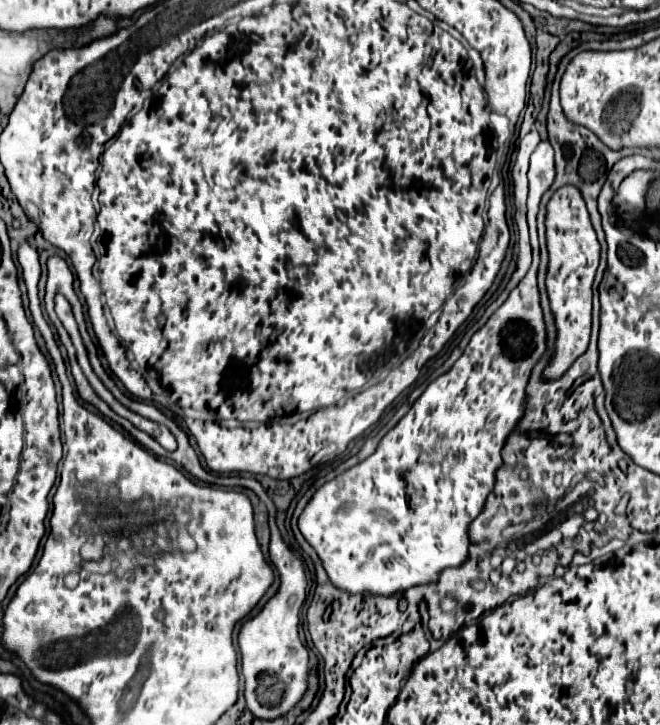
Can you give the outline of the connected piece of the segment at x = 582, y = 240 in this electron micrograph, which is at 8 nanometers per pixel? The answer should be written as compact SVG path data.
M575 186L559 188L547 204L547 292L557 324L557 348L551 366L545 368L547 378L559 378L567 366L587 350L591 334L591 284L599 264L599 242L589 220L585 202Z

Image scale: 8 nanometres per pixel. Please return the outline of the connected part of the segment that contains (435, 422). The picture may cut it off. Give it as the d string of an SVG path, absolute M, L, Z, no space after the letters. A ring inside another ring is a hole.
M539 142L529 164L529 200L527 220L533 246L533 262L523 280L511 290L507 300L495 310L487 324L473 334L469 346L447 374L435 378L415 400L411 410L391 428L379 442L377 450L345 470L337 478L325 482L307 502L297 524L305 540L315 548L329 580L347 594L395 596L413 586L437 582L441 570L461 566L469 558L469 524L485 508L485 500L495 486L495 472L503 464L503 446L509 434L525 416L525 388L531 370L545 354L545 320L539 304L537 266L537 208L543 192L555 180L553 148Z

